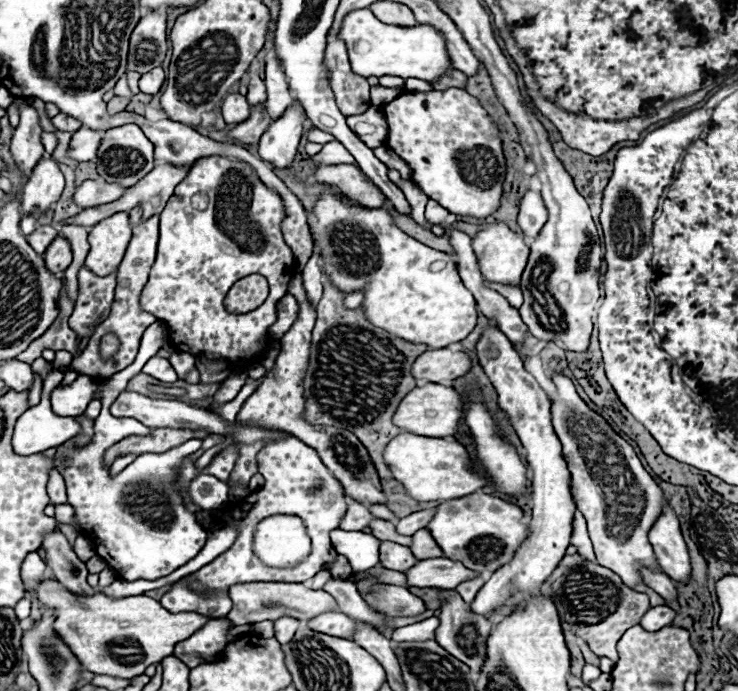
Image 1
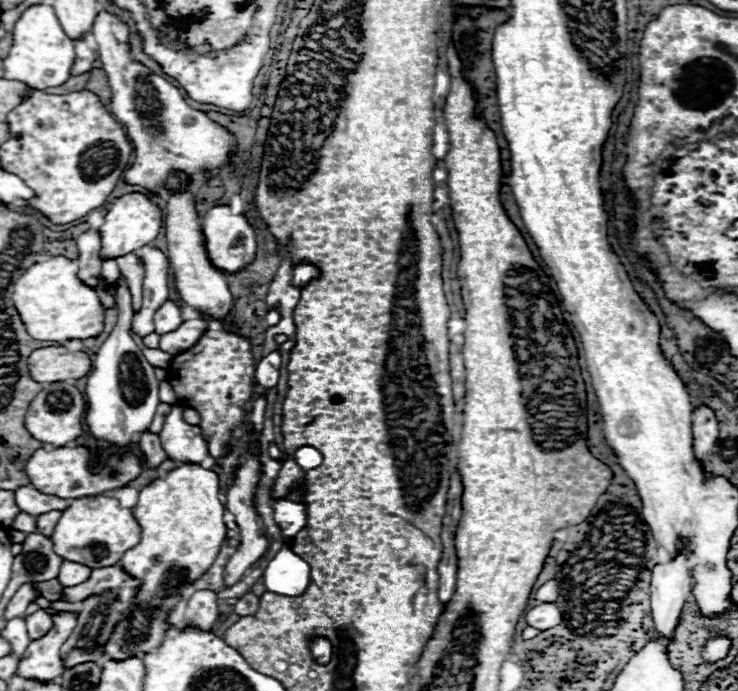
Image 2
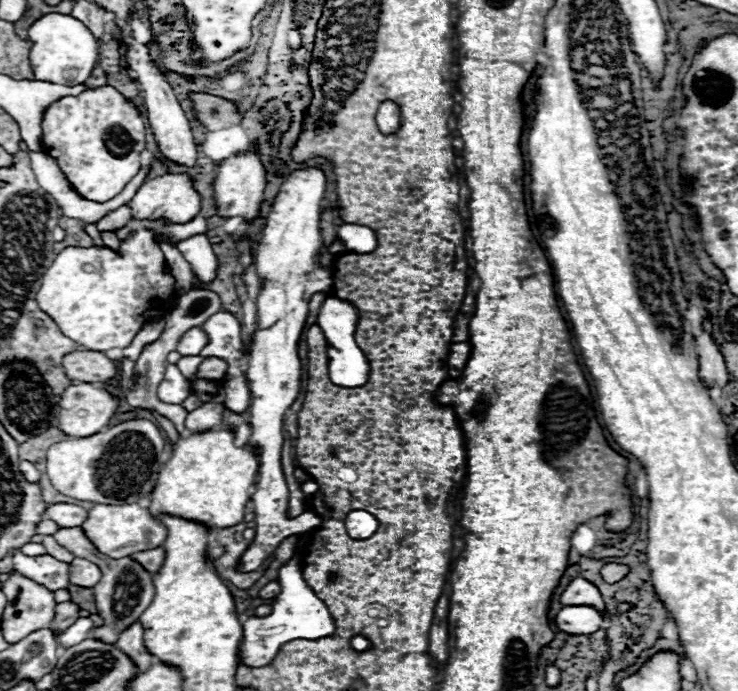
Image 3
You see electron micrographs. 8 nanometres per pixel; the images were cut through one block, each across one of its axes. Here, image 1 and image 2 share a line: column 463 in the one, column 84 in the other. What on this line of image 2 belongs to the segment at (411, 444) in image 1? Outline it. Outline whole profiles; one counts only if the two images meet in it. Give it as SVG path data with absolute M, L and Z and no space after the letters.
M62 446L54 450L38 448L28 460L26 472L30 474L32 486L40 492L54 494L58 498L84 498L84 496L96 496L102 492L126 488L128 482L136 480L142 474L142 460L132 448L116 448L112 454L98 460L98 470L96 470L94 454L86 446L76 446L76 448Z

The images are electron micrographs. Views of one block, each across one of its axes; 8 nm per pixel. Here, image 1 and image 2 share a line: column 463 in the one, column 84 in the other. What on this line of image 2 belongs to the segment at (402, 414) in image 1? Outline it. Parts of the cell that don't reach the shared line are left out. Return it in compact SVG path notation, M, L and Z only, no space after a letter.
M52 382L48 386L44 386L44 390L34 398L28 414L26 414L26 428L28 432L46 444L52 444L54 448L64 446L70 440L76 440L78 436L82 436L82 420L86 414L86 400L84 394L66 382Z

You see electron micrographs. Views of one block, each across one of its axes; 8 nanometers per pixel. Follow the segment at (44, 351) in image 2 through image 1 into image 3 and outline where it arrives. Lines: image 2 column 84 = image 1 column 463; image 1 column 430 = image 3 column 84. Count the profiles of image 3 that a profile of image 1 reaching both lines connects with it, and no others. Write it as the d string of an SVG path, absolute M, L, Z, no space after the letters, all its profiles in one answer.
M76 350L62 358L66 378L72 382L106 382L116 376L116 364L96 350Z

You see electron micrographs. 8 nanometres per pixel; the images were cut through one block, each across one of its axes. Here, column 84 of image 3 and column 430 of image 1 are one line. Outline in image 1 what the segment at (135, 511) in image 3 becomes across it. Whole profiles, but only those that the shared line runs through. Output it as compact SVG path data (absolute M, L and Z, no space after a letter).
M476 492L438 504L426 530L430 530L444 556L450 556L450 560L454 562L466 564L466 568L474 572L490 574L512 560L510 556L528 534L528 524L522 522L522 510L516 504Z

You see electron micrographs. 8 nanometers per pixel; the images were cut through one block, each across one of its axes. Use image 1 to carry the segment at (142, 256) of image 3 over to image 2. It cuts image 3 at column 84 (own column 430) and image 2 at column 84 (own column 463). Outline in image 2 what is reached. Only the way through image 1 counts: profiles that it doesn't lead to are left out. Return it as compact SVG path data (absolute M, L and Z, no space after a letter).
M52 256L30 266L16 282L12 300L32 338L38 340L82 340L96 338L104 330L104 308L94 288L78 278L78 260Z

